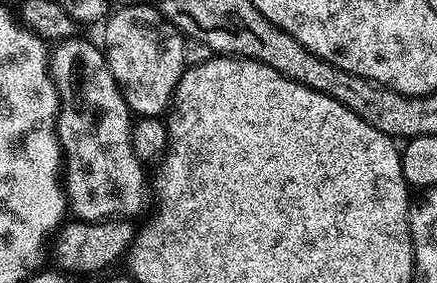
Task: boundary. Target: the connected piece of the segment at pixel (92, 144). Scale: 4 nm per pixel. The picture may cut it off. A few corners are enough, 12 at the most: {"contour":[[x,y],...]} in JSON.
{"contour":[[99,44],[51,50],[73,218],[132,219],[145,166]]}

